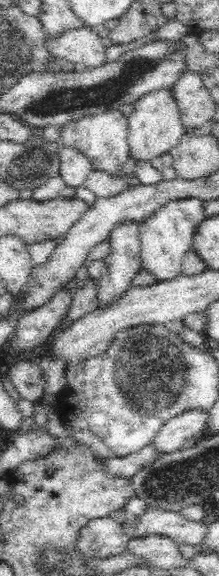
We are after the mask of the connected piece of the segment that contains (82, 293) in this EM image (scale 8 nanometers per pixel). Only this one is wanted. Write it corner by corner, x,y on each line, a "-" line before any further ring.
84,265
76,272
76,278
82,283
78,287
83,288
73,294
72,303
70,303
66,315
60,319
59,327
68,327
72,322
78,321
87,313
98,309
98,300
96,300
98,283
90,276

